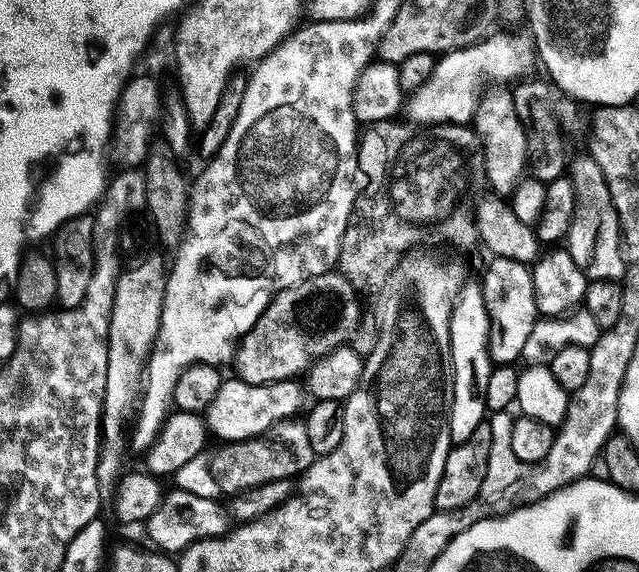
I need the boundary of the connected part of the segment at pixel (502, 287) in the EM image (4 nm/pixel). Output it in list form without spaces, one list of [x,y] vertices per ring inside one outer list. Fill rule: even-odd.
[[[493,255],[484,272],[484,305],[488,311],[488,355],[493,365],[515,365],[524,355],[526,338],[530,338],[530,330],[534,330],[538,313],[536,295],[532,281],[532,269],[527,264]]]

